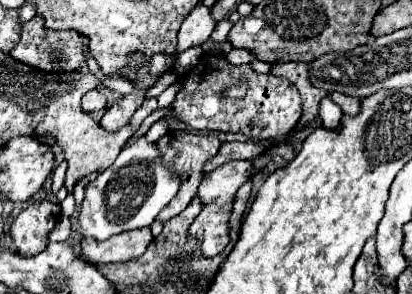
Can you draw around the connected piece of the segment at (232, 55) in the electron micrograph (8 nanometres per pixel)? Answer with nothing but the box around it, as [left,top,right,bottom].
[228,49,256,65]

